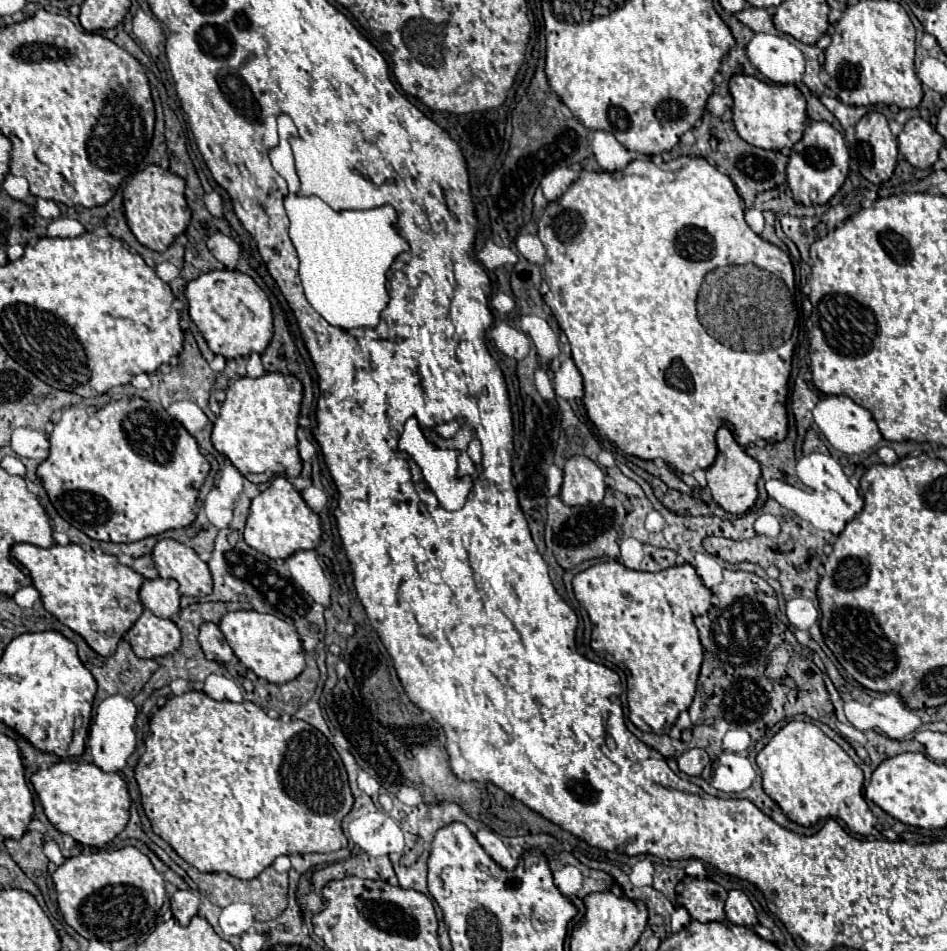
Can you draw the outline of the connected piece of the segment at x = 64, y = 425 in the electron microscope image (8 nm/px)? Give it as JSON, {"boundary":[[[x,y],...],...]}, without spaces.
{"boundary":[[[140,397],[110,401],[100,409],[62,409],[50,433],[50,455],[38,465],[38,477],[58,515],[88,537],[112,543],[132,543],[194,523],[194,507],[208,471],[210,463],[200,453],[196,439],[164,409],[150,407]]]}

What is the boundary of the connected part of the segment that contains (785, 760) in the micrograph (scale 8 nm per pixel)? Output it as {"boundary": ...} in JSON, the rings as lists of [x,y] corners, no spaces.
{"boundary":[[[790,721],[784,725],[756,755],[756,763],[764,779],[764,791],[798,825],[810,827],[820,819],[836,817],[842,819],[852,833],[872,833],[876,817],[862,795],[862,769],[814,723]]]}

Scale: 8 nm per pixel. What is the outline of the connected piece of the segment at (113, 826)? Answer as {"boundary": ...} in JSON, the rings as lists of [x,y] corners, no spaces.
{"boundary":[[[60,761],[32,775],[32,785],[50,823],[86,847],[104,847],[128,823],[130,795],[118,773],[106,773],[94,763]]]}

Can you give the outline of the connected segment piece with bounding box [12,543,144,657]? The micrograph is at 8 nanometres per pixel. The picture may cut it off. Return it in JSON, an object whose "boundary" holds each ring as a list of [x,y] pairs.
{"boundary":[[[18,543],[12,547],[12,555],[30,571],[32,583],[40,591],[46,611],[82,635],[86,643],[102,657],[108,657],[116,651],[122,635],[144,611],[138,597],[144,577],[126,565],[118,565],[114,555],[74,543],[66,547],[52,545],[48,549],[30,543]]]}

